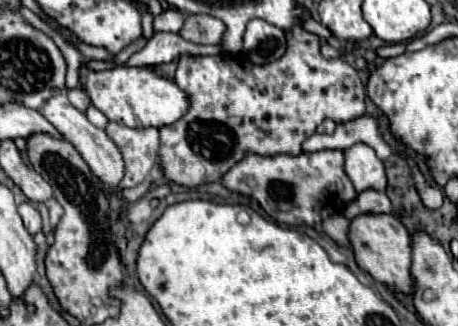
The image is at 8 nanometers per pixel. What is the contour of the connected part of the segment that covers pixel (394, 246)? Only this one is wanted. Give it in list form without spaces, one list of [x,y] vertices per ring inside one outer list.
[[[359,215],[349,225],[349,239],[357,265],[375,281],[395,287],[403,295],[413,295],[415,279],[411,275],[411,235],[395,215]]]

